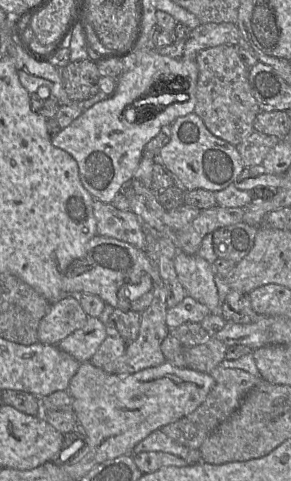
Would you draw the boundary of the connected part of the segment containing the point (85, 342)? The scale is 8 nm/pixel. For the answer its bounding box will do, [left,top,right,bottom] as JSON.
[58,316,107,363]

